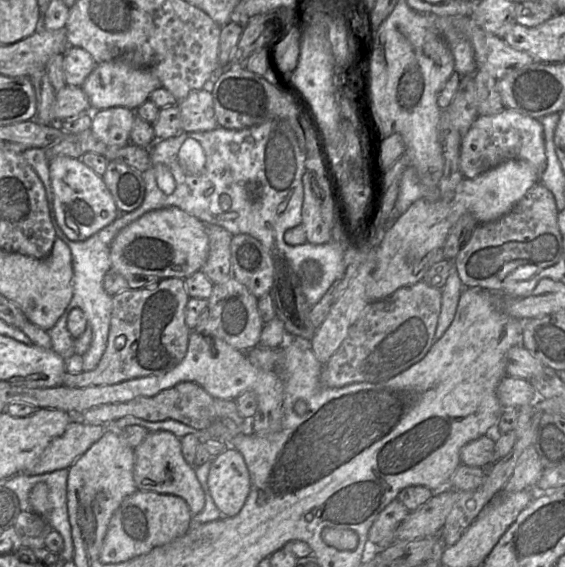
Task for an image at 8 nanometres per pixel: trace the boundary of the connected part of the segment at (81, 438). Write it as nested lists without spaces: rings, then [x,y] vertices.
[[[73,420],[62,435],[50,442],[25,473],[40,475],[68,469],[79,456],[102,437],[107,429],[104,425],[91,425],[80,420]]]

